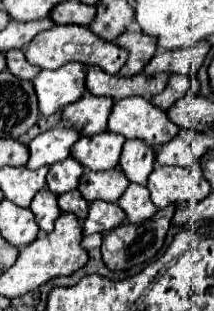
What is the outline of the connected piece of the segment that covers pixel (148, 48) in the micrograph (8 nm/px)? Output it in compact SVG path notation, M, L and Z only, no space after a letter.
M122 33L114 43L118 43L122 49L128 51L128 61L118 71L122 77L132 77L144 69L144 65L152 59L156 45L154 37L146 37L144 33Z

